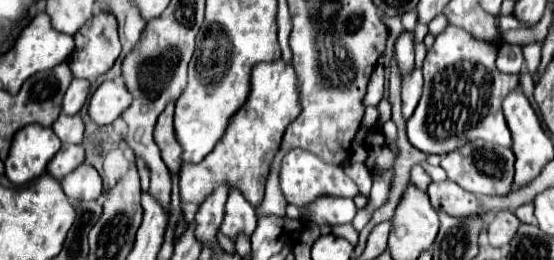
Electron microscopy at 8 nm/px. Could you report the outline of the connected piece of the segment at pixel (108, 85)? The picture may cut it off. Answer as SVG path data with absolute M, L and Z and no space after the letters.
M105 81L89 99L89 117L97 125L113 123L131 105L131 93L125 85Z

